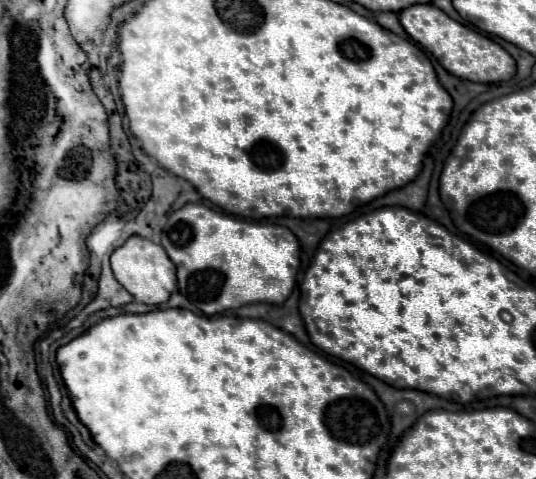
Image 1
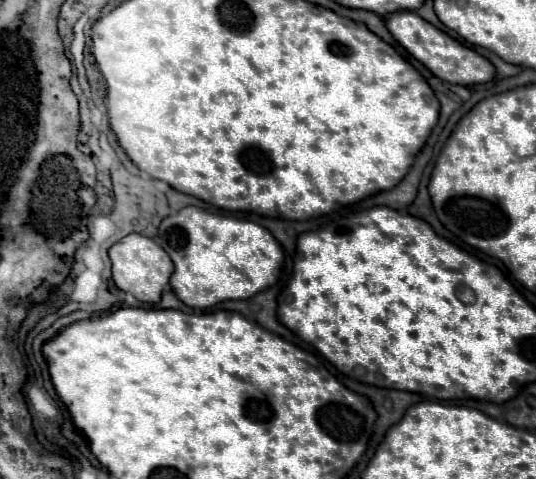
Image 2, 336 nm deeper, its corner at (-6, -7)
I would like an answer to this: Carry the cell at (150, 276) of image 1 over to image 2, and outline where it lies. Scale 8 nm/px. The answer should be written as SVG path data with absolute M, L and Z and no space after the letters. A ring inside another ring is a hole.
M131 233L117 241L109 249L109 257L113 263L113 281L119 289L135 295L141 303L159 303L163 289L169 285L169 277L173 271L171 257L149 237Z

